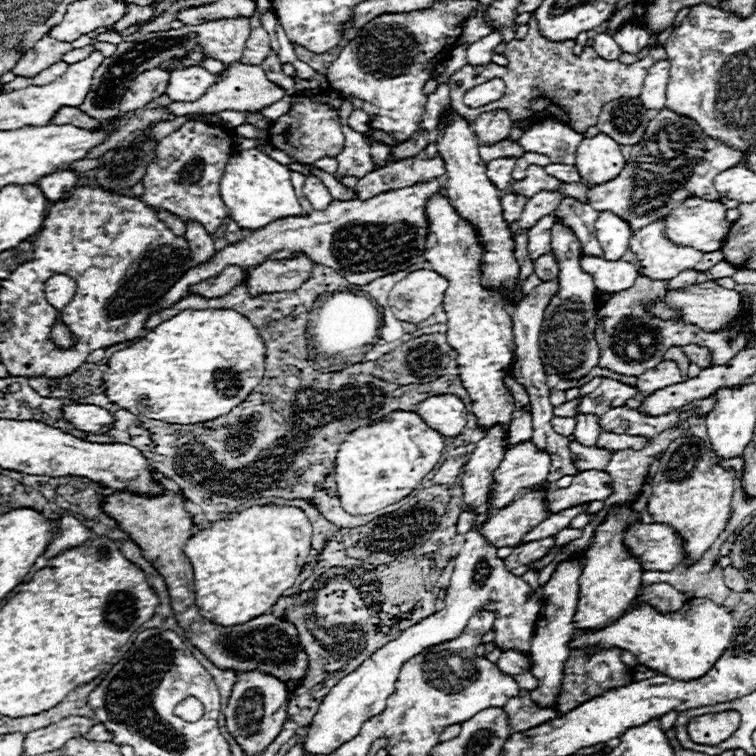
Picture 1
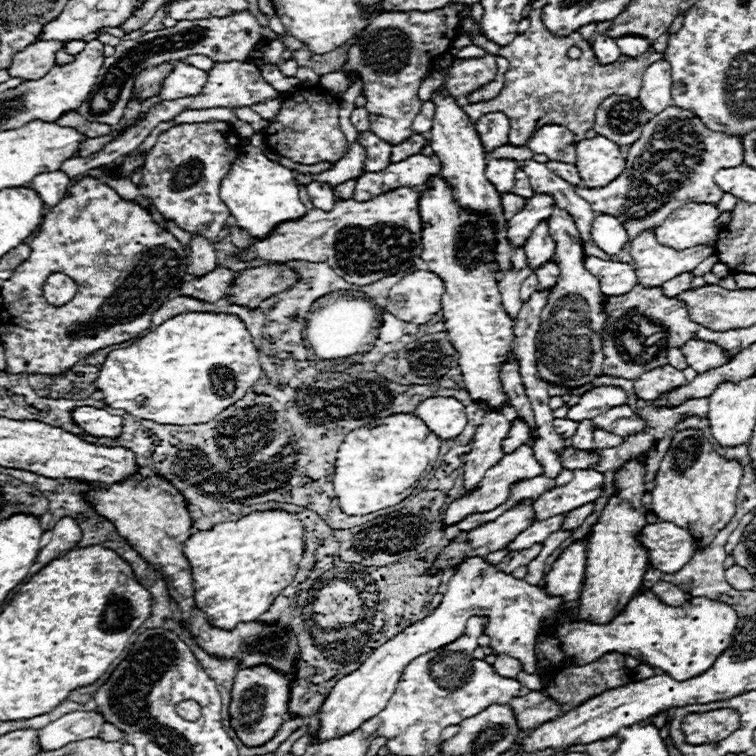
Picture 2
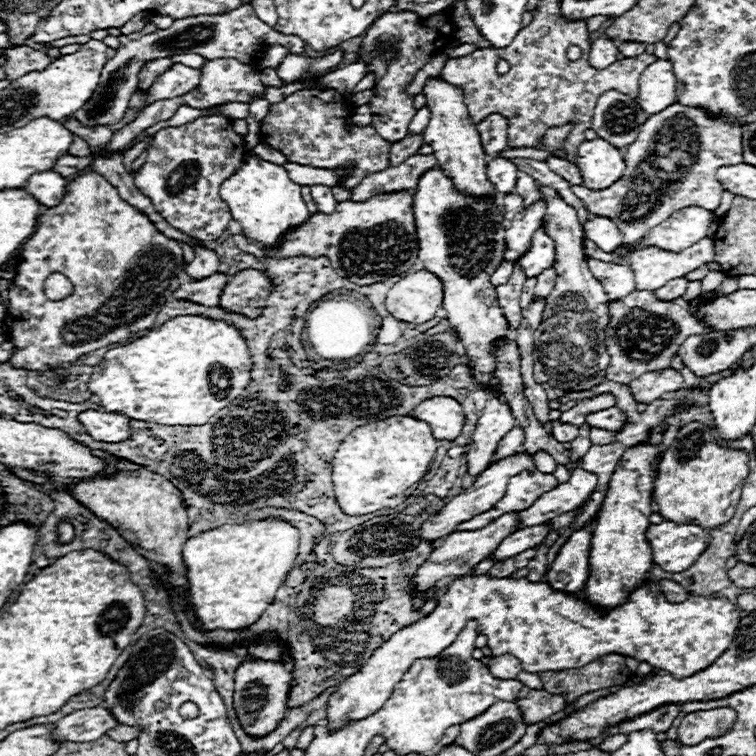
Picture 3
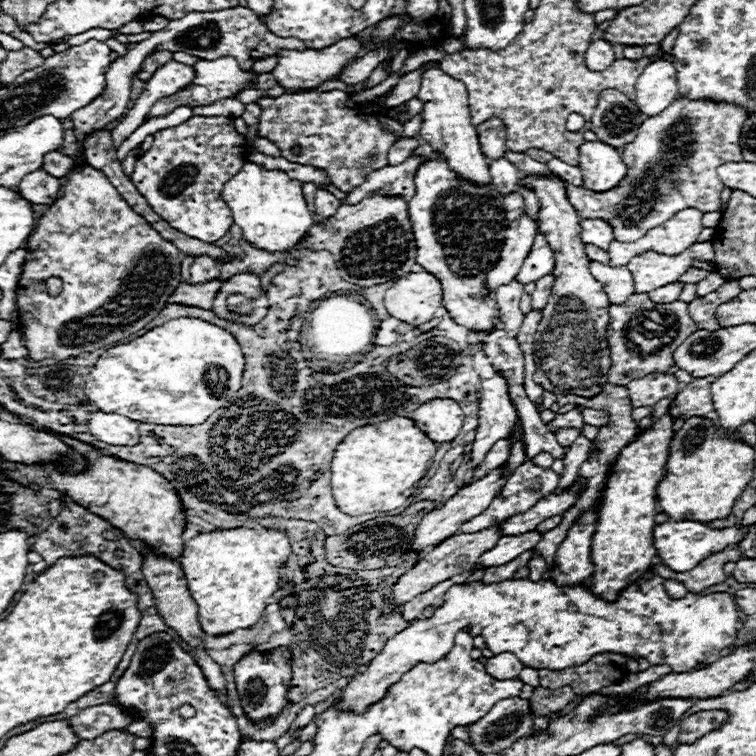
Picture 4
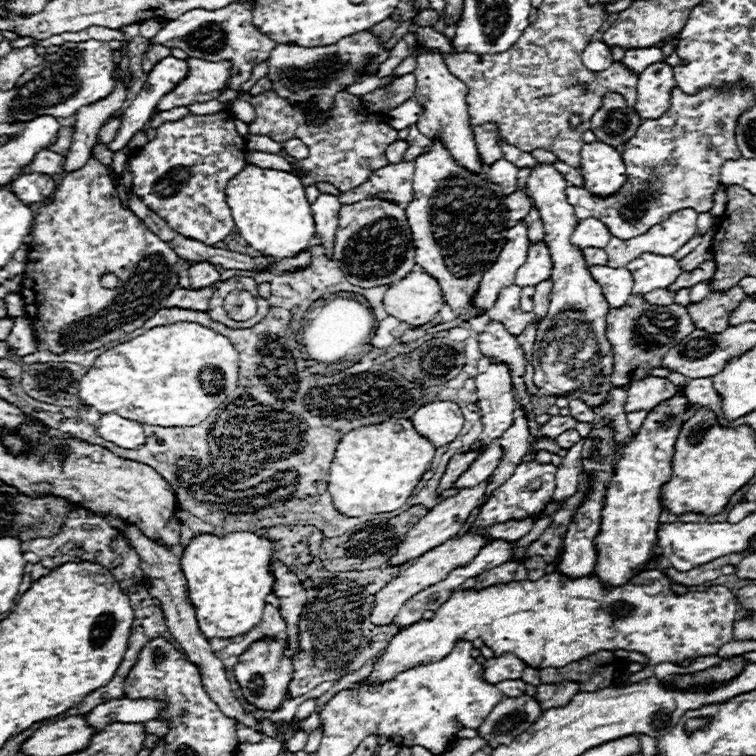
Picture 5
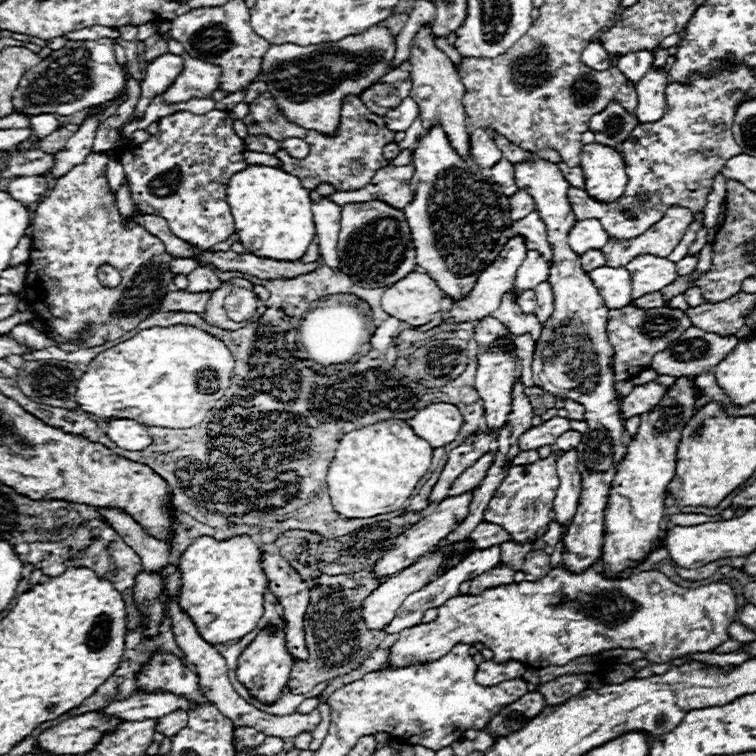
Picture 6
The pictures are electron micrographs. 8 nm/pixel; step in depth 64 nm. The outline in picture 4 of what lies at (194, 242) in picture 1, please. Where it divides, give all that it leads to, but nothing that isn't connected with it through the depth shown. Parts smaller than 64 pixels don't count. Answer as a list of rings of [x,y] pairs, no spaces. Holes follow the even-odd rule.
[[[196,258],[192,268],[190,268],[190,284],[210,282],[210,280],[214,280],[218,276],[220,276],[218,262],[214,262],[212,258]]]

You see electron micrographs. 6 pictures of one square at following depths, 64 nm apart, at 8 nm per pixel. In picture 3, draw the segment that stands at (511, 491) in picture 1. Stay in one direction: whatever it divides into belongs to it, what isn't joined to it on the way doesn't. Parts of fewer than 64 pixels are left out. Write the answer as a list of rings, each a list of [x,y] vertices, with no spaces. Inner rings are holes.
[[[520,452],[520,454],[516,454],[516,456],[510,456],[510,458],[504,458],[502,462],[492,464],[488,470],[484,470],[484,472],[476,478],[476,482],[474,482],[470,488],[464,488],[464,490],[462,490],[458,496],[454,496],[440,512],[436,512],[436,514],[432,516],[432,520],[426,520],[426,522],[422,524],[422,528],[420,528],[420,538],[422,538],[422,540],[428,540],[428,542],[434,542],[434,540],[438,540],[438,538],[444,538],[444,536],[452,534],[460,522],[466,522],[466,520],[470,520],[472,516],[490,510],[490,508],[504,496],[508,478],[520,474],[522,470],[532,470],[532,468],[534,468],[532,456],[526,454],[526,452]]]

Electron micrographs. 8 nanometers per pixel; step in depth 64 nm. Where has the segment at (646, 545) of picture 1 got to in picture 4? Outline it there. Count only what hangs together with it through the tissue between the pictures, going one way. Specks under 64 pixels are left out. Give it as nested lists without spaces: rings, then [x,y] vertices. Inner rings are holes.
[[[668,520],[654,528],[654,546],[656,546],[658,556],[664,560],[664,564],[668,568],[672,568],[674,572],[686,572],[686,570],[694,568],[698,562],[702,562],[704,558],[718,554],[728,546],[738,546],[746,538],[748,532],[750,532],[750,526],[712,528],[708,524],[692,522],[692,520],[682,520],[682,522]]]

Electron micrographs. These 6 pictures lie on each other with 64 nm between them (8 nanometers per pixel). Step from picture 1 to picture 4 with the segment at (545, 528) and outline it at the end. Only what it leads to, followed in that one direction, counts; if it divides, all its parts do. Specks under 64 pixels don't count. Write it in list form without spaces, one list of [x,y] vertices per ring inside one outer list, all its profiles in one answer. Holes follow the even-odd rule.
[[[536,530],[526,532],[526,534],[520,534],[518,538],[506,538],[506,536],[502,536],[492,550],[484,552],[484,554],[478,558],[478,562],[476,562],[474,568],[478,568],[478,566],[484,566],[484,568],[502,566],[502,564],[514,560],[518,554],[522,554],[522,552],[526,552],[526,550],[532,550],[532,548],[538,544],[540,536],[542,536],[542,534],[538,534]]]

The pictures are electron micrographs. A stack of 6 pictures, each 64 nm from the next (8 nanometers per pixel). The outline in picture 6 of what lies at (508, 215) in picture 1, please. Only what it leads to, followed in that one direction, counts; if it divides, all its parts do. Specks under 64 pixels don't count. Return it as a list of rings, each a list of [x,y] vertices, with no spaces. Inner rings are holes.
[[[518,190],[514,196],[510,196],[510,214],[512,220],[522,220],[530,212],[534,212],[534,200],[526,190]]]

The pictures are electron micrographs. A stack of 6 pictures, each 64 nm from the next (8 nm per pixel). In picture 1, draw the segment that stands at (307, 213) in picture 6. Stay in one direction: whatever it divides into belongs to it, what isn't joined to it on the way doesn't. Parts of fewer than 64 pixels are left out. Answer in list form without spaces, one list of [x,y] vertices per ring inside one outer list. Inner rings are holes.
[[[256,148],[242,150],[234,154],[234,158],[230,158],[226,174],[220,182],[220,194],[226,208],[230,210],[230,218],[240,228],[248,230],[260,230],[274,220],[298,216],[302,212],[302,206],[290,182],[290,170]]]

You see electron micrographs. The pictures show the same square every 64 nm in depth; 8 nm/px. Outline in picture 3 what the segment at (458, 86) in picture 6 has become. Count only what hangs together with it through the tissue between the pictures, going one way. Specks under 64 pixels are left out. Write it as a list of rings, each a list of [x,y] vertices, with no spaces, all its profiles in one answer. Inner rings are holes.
[[[430,76],[422,88],[422,94],[426,96],[426,106],[430,108],[430,122],[426,130],[422,132],[422,138],[426,144],[434,148],[434,156],[442,170],[450,174],[454,186],[458,190],[470,194],[470,196],[492,196],[494,186],[486,176],[488,164],[486,164],[486,152],[480,142],[480,134],[474,126],[474,122],[468,116],[462,88],[446,82],[442,76]]]

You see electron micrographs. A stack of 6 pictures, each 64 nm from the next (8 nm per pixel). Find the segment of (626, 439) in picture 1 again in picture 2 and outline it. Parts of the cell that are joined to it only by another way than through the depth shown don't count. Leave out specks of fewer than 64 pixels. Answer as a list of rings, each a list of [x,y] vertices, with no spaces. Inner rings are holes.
[[[594,430],[594,448],[600,450],[600,448],[614,448],[622,444],[622,438],[616,436],[616,434],[610,434],[610,432],[604,432],[604,430]]]

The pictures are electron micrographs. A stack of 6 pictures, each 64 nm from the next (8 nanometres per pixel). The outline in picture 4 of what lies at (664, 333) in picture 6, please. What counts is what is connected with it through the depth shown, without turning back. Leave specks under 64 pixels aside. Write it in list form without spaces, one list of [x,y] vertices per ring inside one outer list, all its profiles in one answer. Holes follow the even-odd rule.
[[[632,294],[622,306],[610,306],[610,324],[608,324],[608,346],[612,356],[610,384],[626,386],[634,378],[644,378],[652,372],[664,372],[672,366],[672,352],[694,334],[696,324],[688,316],[686,302],[672,304],[654,304],[648,294]]]

